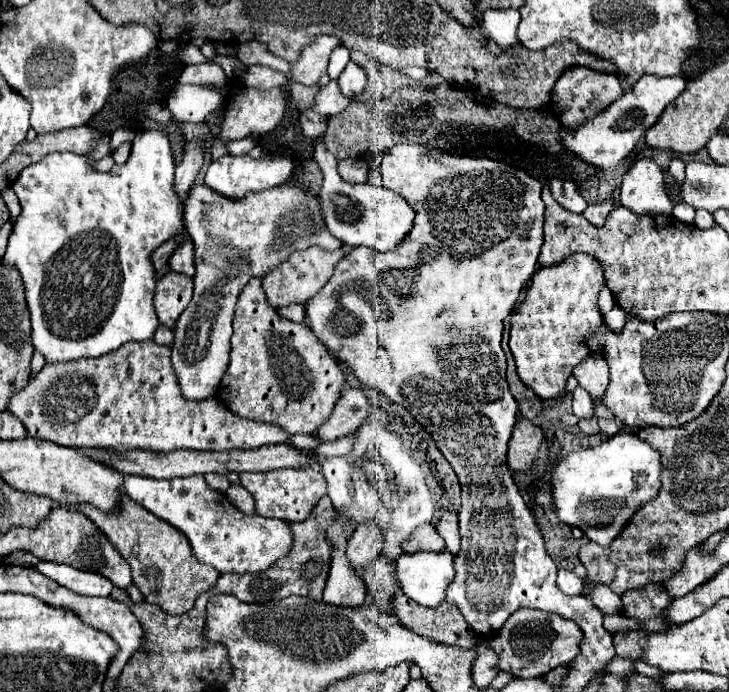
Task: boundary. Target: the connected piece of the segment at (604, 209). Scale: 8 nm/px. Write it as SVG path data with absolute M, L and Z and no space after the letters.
M605 200L605 202L593 202L585 208L583 216L593 224L593 226L603 226L605 220L609 218L609 214L617 208L621 208L623 204L619 200Z

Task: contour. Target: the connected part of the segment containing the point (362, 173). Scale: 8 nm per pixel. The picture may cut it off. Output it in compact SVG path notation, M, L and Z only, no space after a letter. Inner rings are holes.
M349 158L339 161L339 174L343 180L352 184L365 183L368 165L363 159Z

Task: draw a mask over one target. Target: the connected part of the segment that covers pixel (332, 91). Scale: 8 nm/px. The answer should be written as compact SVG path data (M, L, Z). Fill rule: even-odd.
M331 80L329 84L319 86L311 110L321 116L335 116L335 114L343 112L343 108L347 108L347 104L349 104L349 98L341 94L339 82Z

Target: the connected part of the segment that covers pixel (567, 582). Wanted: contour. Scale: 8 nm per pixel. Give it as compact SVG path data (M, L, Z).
M559 570L559 576L557 576L557 586L561 592L565 592L567 596L577 596L583 592L585 588L585 582L583 578L579 578L575 572L571 570Z

